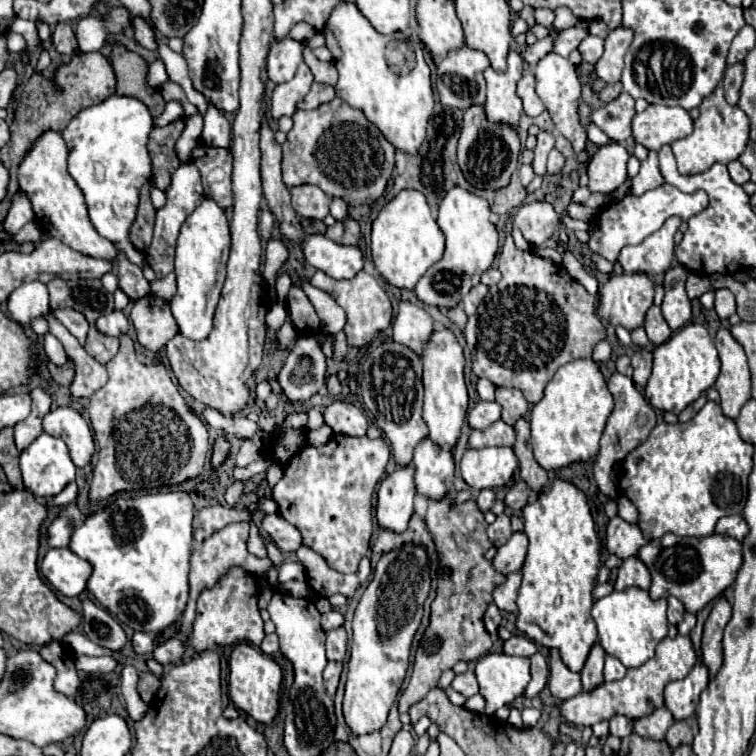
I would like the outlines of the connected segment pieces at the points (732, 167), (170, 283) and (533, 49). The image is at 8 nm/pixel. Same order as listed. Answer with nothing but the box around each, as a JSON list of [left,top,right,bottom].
[[727,161,749,185],[151,273,177,301],[523,37,555,67]]

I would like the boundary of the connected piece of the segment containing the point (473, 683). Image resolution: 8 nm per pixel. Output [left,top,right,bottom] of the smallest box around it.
[451,671,479,697]

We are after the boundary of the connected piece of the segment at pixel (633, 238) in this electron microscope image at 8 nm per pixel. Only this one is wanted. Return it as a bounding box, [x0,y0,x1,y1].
[581,183,709,261]

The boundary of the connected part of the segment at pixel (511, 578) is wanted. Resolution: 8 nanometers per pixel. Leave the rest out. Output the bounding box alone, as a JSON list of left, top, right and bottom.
[493,573,521,613]

